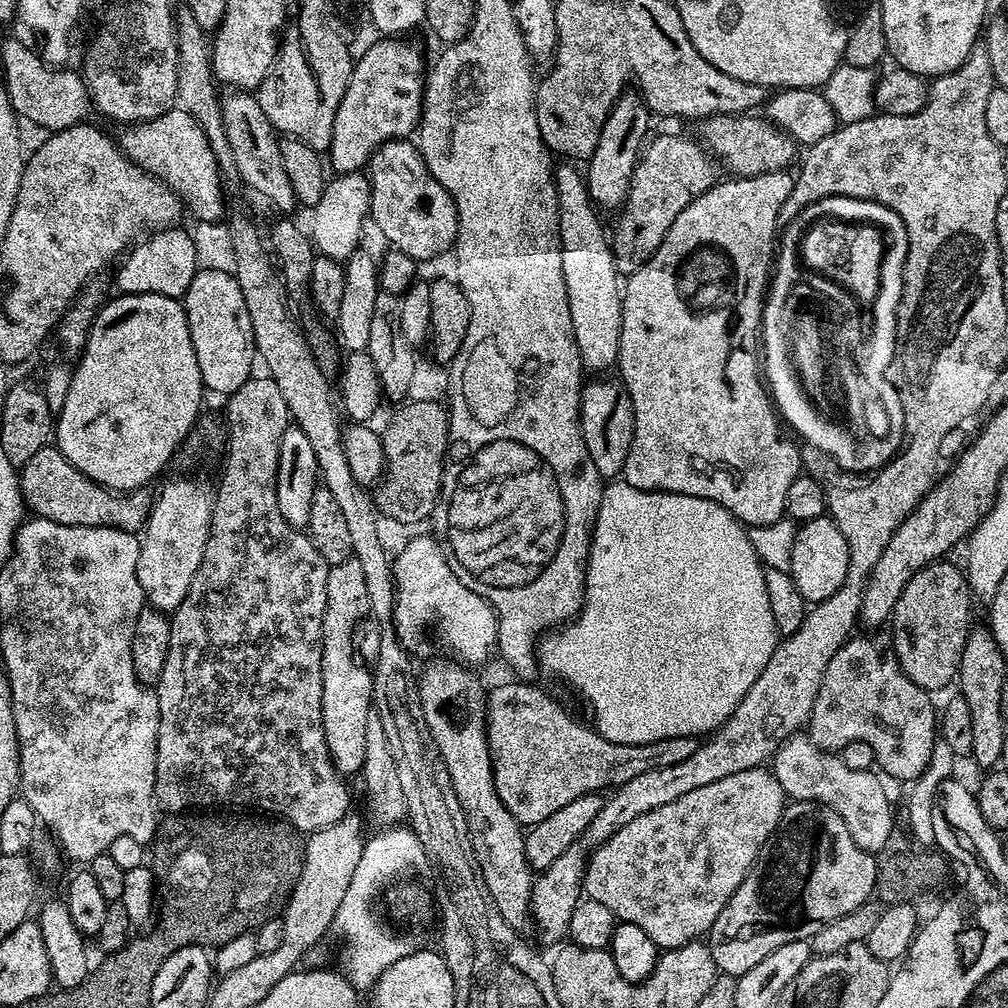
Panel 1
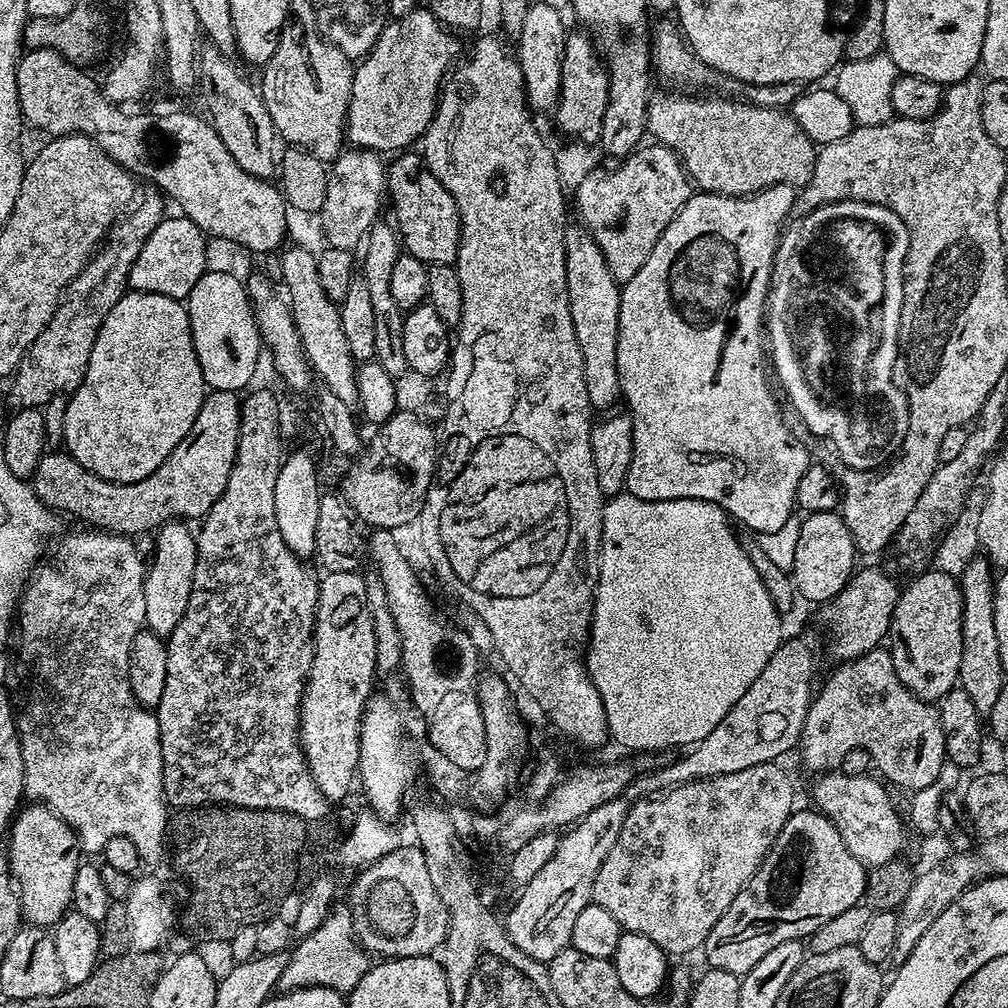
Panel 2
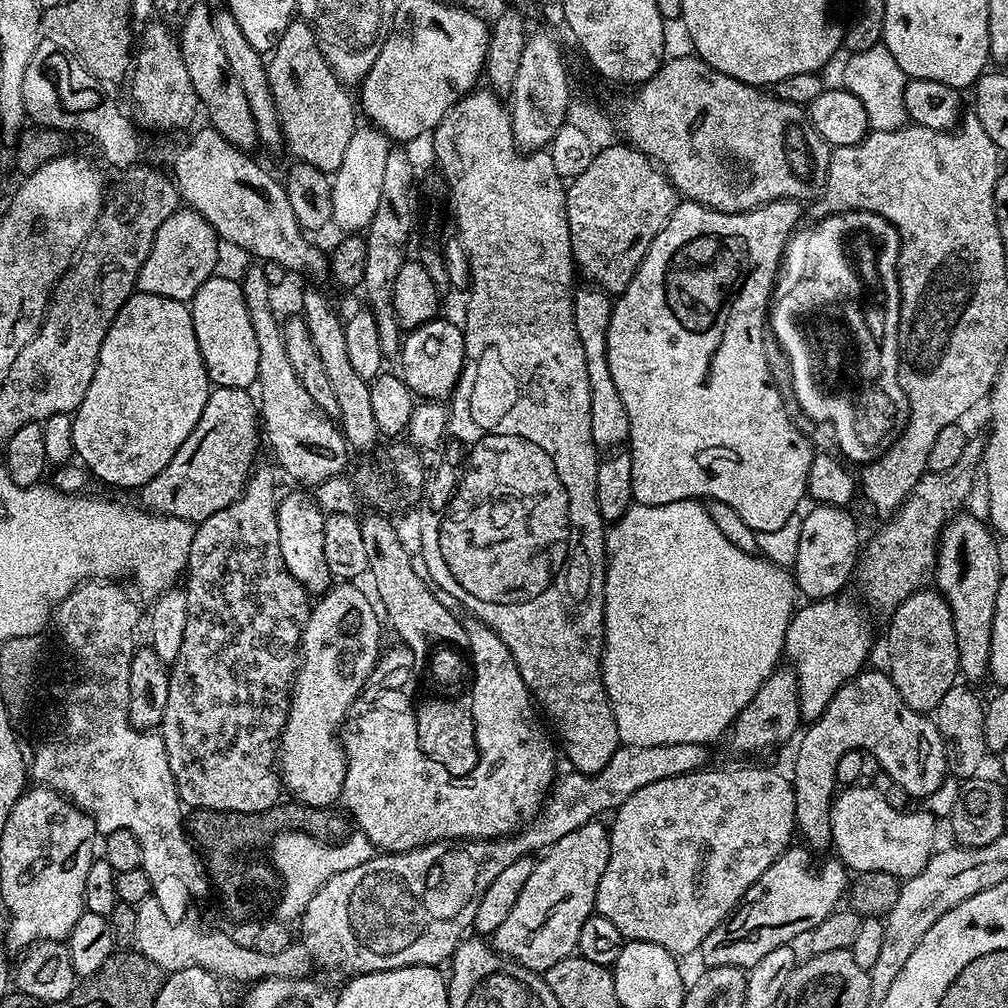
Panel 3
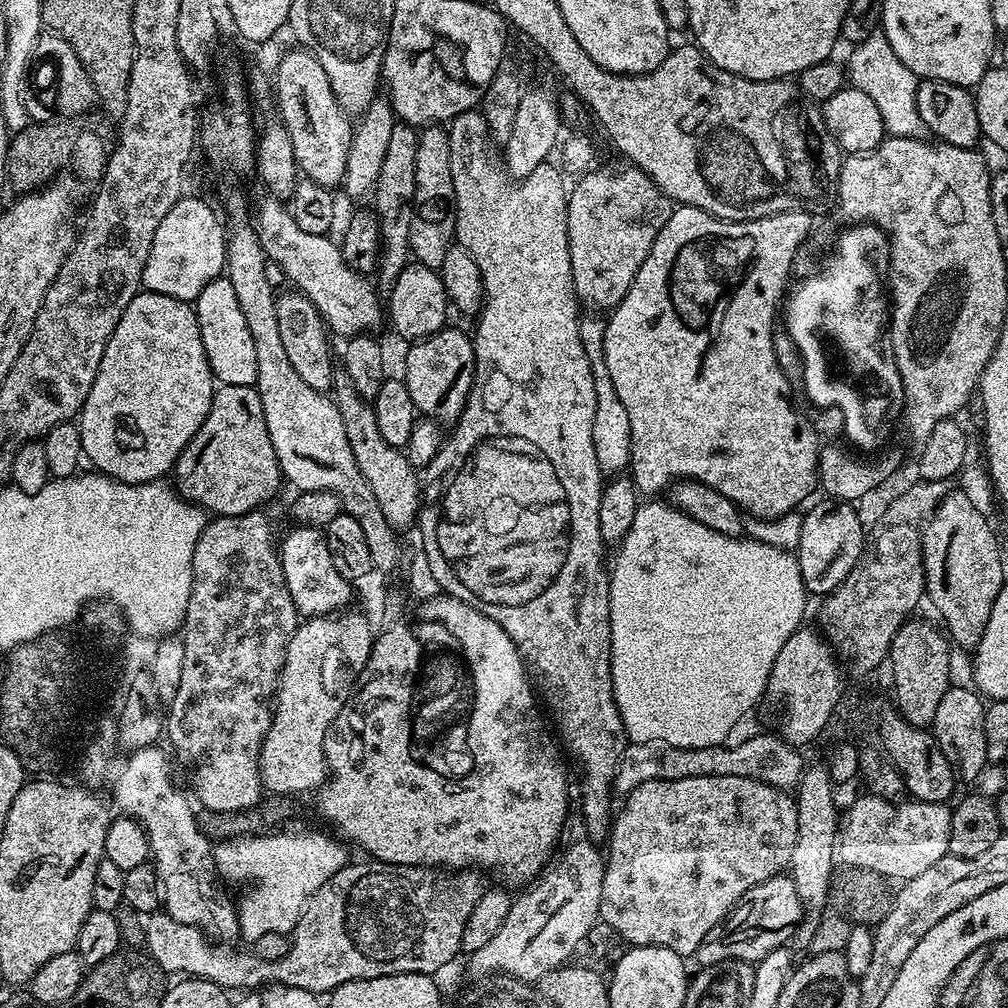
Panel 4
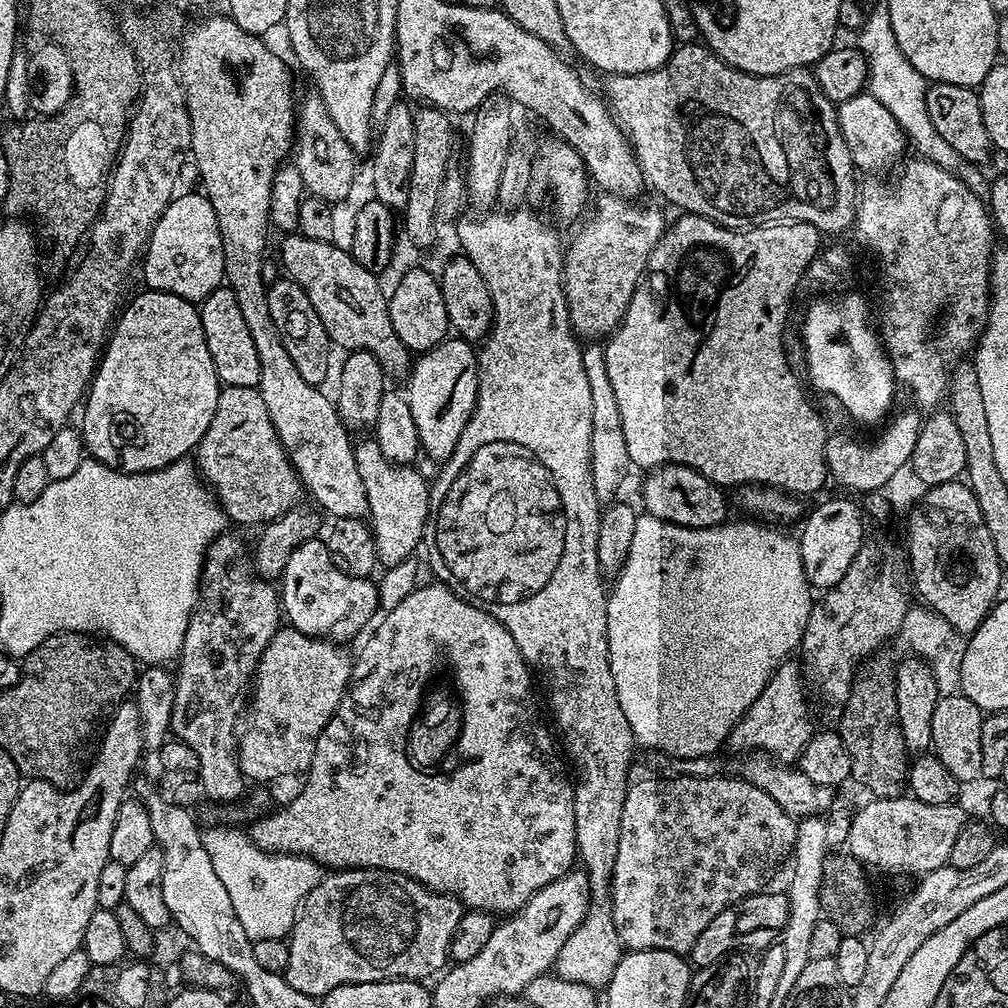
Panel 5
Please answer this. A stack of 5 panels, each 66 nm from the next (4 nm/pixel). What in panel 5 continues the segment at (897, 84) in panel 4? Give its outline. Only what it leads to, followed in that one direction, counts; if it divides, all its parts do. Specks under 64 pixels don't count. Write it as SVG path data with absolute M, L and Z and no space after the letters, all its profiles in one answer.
M877 3L876 9L866 18L866 22L855 33L855 47L859 48L868 63L868 79L866 81L867 91L872 93L890 114L894 114L894 122L904 131L907 143L916 147L915 155L922 160L934 162L936 166L942 166L950 174L960 179L975 196L987 197L990 192L989 177L984 177L981 165L971 164L964 160L938 130L934 130L934 122L930 122L930 112L926 110L926 94L928 93L929 81L924 79L914 66L902 54L898 47L898 38L894 38L894 30L890 26L890 14L887 3Z

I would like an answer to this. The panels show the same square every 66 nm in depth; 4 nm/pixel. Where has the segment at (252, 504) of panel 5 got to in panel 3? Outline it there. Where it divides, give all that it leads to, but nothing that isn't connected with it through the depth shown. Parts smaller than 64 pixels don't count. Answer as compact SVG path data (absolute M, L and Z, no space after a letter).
M213 387L206 398L206 410L198 418L198 426L178 446L178 454L166 462L166 470L139 489L139 503L149 512L201 524L210 514L226 510L230 502L240 497L257 459L256 439L261 436L262 421L253 393L247 388Z

